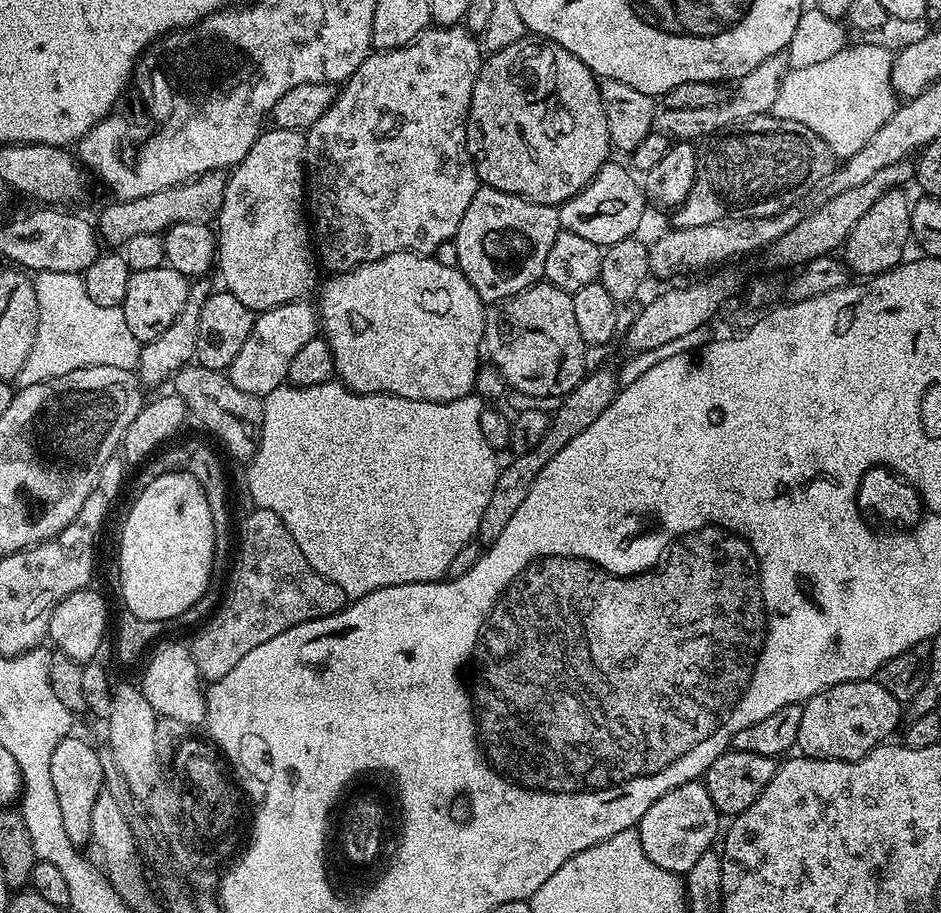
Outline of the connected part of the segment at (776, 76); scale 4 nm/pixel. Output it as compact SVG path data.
M787 55L771 56L750 70L750 74L740 77L736 88L732 92L732 97L725 99L719 104L714 104L710 108L702 110L670 110L661 107L654 117L655 131L671 138L676 142L700 142L705 138L720 132L724 128L729 128L732 124L738 124L742 120L749 120L755 116L769 115L778 99L778 89L782 87L782 82L790 70Z

